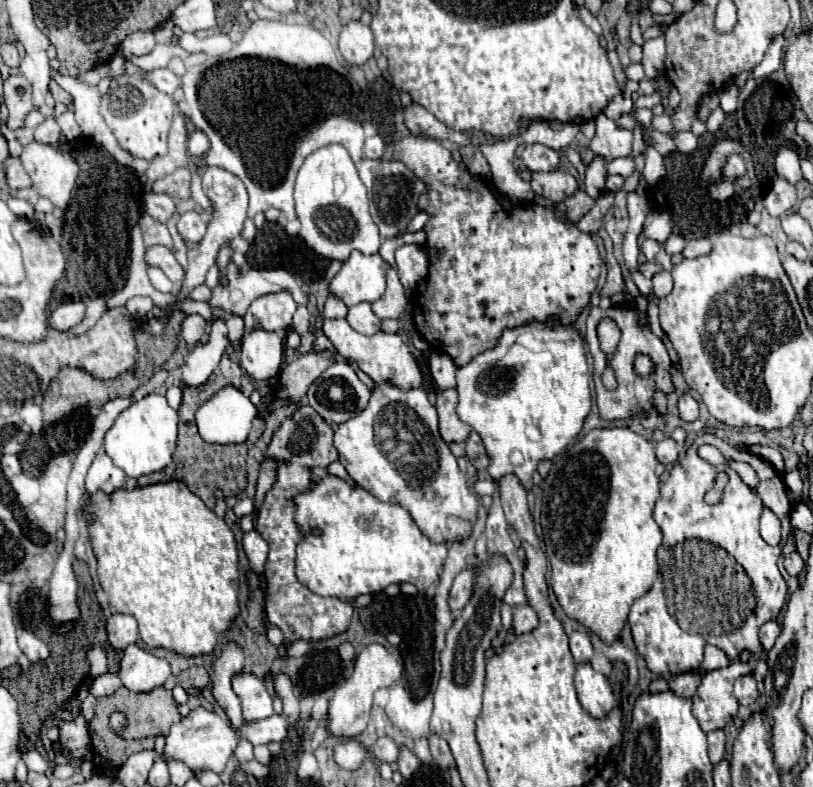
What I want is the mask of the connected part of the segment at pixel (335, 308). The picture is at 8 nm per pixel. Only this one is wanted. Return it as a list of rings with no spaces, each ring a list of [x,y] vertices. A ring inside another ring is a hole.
[[[328,295],[324,303],[324,319],[344,319],[346,313],[348,313],[348,307],[344,305],[344,301],[338,299],[336,295]]]

